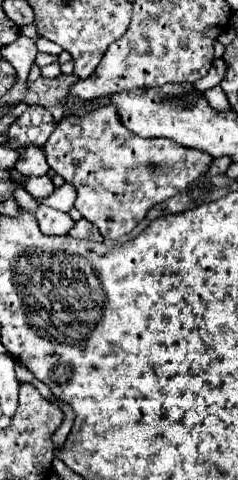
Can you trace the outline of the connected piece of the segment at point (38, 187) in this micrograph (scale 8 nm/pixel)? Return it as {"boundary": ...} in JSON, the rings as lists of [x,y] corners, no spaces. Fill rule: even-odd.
{"boundary":[[[30,176],[22,180],[22,188],[30,192],[36,200],[44,200],[54,192],[54,184],[50,176]]]}

